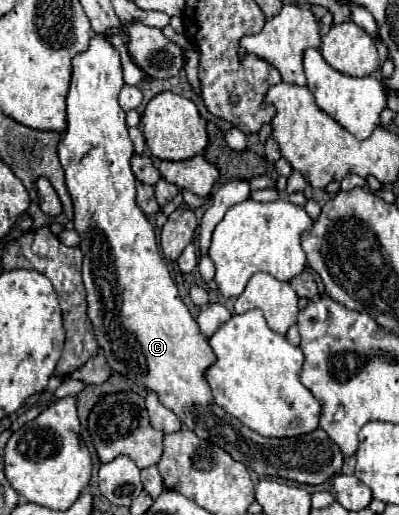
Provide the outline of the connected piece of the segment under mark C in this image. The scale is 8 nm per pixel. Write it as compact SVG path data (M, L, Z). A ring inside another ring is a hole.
M107 29L107 33L95 33L91 37L89 49L77 53L71 61L71 85L67 93L67 133L61 135L57 145L61 165L65 169L67 191L75 209L75 231L81 237L83 251L83 283L87 291L87 315L93 323L95 337L99 347L103 347L107 363L113 371L121 375L133 377L137 383L141 381L147 389L159 395L159 401L169 407L187 429L191 429L197 437L203 437L221 449L225 449L235 461L243 461L257 475L265 477L281 477L305 485L319 485L331 481L341 473L343 453L331 441L331 437L323 429L315 429L313 433L291 437L291 439L273 439L263 437L249 427L245 427L239 419L231 417L223 407L219 407L213 399L211 387L203 373L215 363L215 353L207 345L207 337L199 331L197 321L191 317L189 309L181 301L177 293L177 285L173 283L167 263L163 255L159 255L159 247L155 241L153 225L141 213L135 203L135 175L131 171L131 157L135 155L133 143L125 125L125 111L117 103L119 89L125 85L121 57L115 53L111 45L111 37L117 29Z

